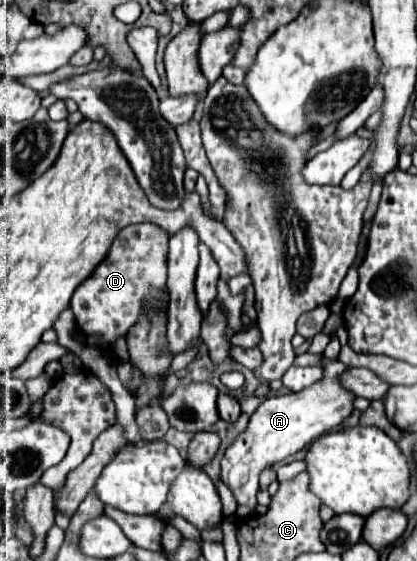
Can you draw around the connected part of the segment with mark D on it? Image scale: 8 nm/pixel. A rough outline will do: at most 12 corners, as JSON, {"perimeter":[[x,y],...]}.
{"perimeter":[[123,228],[73,292],[79,330],[113,344],[165,286],[167,232]]}

